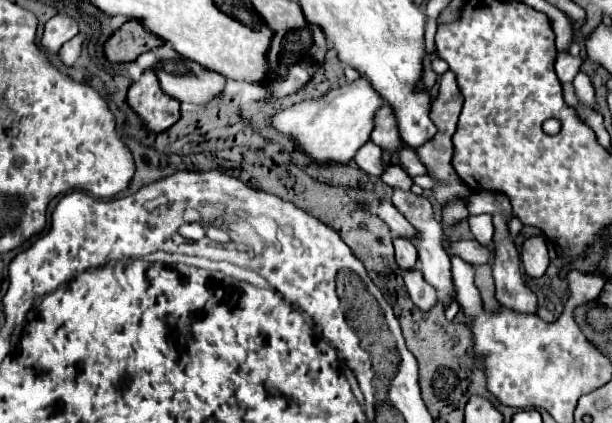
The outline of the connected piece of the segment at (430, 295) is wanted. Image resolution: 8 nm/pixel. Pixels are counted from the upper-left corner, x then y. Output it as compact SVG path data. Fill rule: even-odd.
M412 269L412 271L406 271L404 273L404 285L406 285L408 295L414 301L414 305L418 309L422 309L424 313L430 311L436 305L436 301L438 301L436 291L432 289L432 285L428 285L424 281L424 277L420 275L418 269Z

